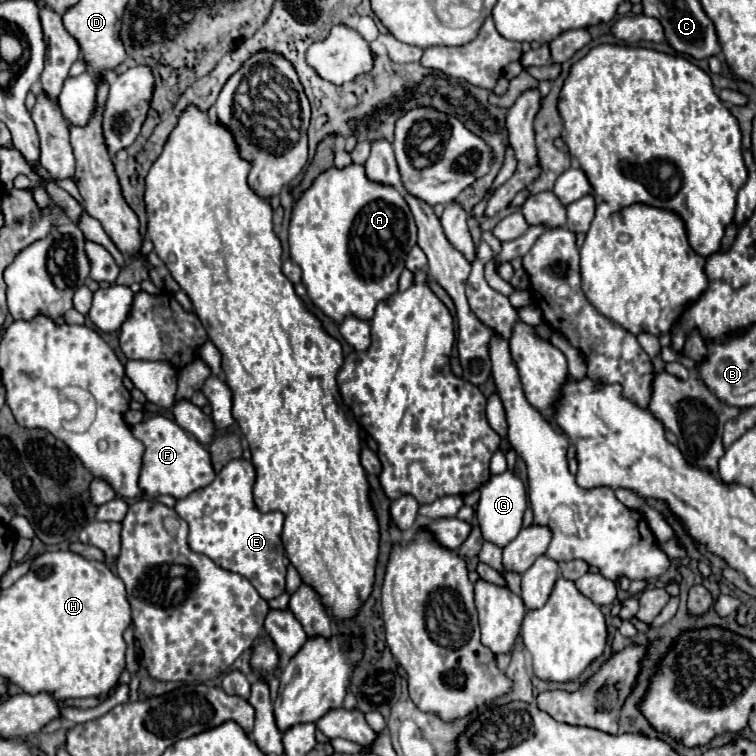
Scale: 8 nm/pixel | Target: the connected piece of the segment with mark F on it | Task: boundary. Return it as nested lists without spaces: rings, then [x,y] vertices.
[[[154,416],[132,426],[132,432],[146,448],[142,456],[142,470],[140,470],[138,486],[148,498],[170,494],[176,500],[180,500],[196,490],[206,488],[214,480],[214,470],[210,464],[208,448],[204,448],[192,434],[182,430],[174,420],[168,420],[164,416]]]

